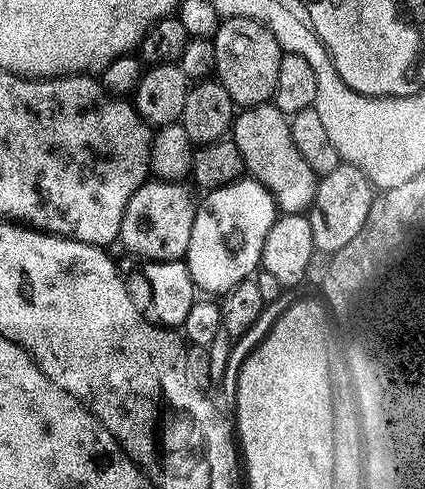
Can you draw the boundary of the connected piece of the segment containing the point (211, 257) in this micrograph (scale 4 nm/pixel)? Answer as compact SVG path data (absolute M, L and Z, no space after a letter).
M248 176L236 178L234 182L224 182L223 185L208 191L198 201L195 224L191 224L191 244L187 244L187 252L183 259L186 268L191 272L194 287L198 291L206 290L209 293L206 295L209 296L224 296L240 282L252 279L261 264L263 240L267 240L267 232L271 232L271 224L278 216L279 211L273 203L271 192L267 192L263 184Z

